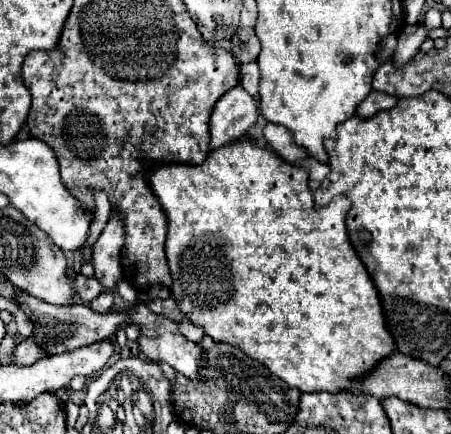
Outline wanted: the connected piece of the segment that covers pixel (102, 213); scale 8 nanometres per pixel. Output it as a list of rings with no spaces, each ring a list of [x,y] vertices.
[[[92,190],[92,194],[94,194],[94,224],[92,224],[92,230],[88,236],[88,246],[80,250],[84,254],[84,258],[90,258],[90,248],[96,242],[96,238],[100,236],[100,232],[104,230],[104,226],[110,218],[110,210],[112,210],[112,204],[108,202],[108,196],[104,192]]]

